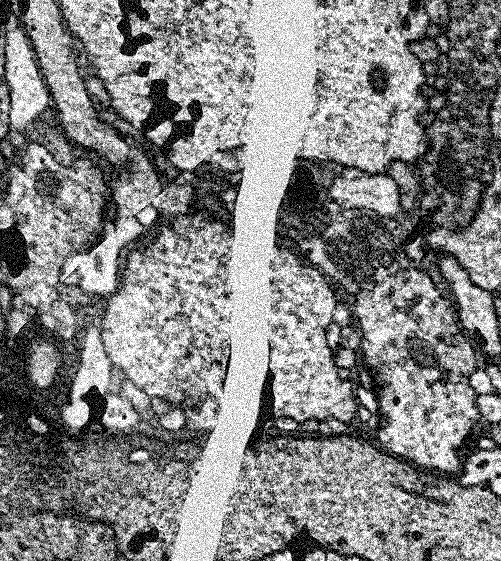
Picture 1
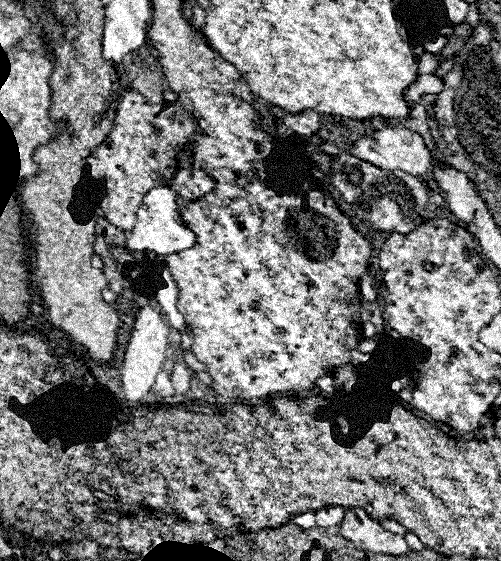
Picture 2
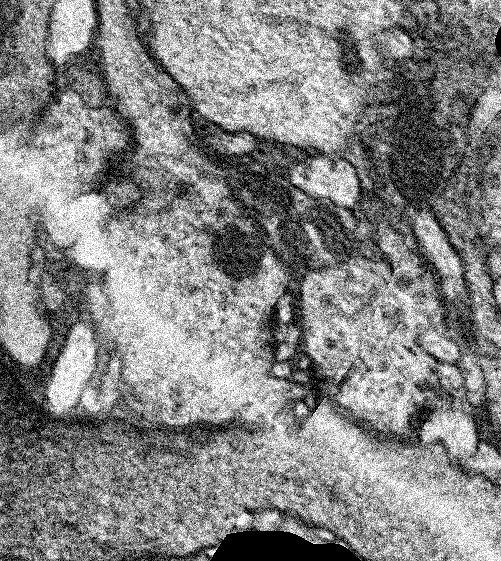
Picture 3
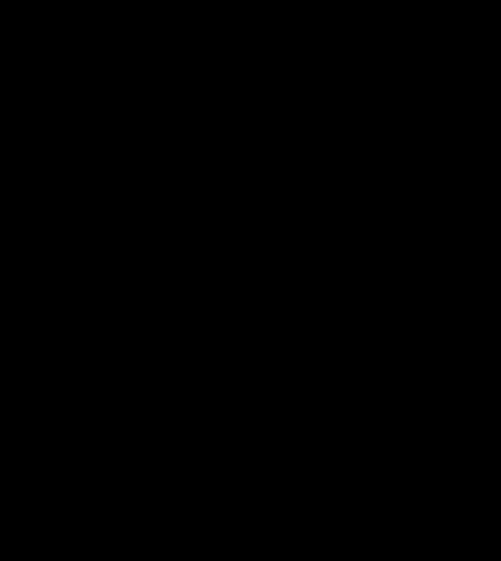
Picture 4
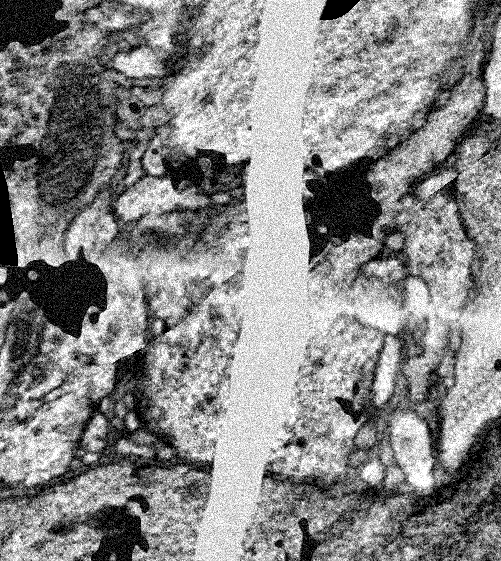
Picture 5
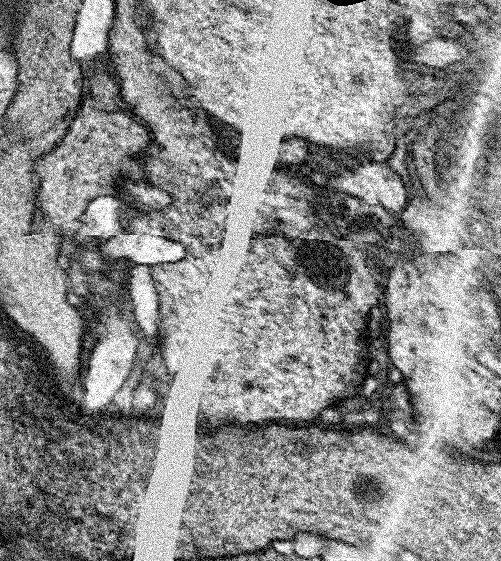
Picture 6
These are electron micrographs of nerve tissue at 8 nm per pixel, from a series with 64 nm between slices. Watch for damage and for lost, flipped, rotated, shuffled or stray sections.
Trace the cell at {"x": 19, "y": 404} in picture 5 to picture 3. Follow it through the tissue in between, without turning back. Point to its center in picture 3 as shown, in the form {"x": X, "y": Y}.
{"x": 450, "y": 377}

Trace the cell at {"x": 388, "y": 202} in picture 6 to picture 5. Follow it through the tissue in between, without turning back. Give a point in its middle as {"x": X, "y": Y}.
{"x": 156, "y": 194}

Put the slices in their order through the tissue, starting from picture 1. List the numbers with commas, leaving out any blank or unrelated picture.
1, 3, 2, 6, 5

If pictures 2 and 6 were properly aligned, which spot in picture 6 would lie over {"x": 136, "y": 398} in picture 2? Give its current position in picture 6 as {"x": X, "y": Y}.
{"x": 97, "y": 405}

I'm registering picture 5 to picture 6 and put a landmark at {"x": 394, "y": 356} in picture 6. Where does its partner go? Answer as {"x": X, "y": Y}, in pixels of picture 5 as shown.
{"x": 109, "y": 387}

